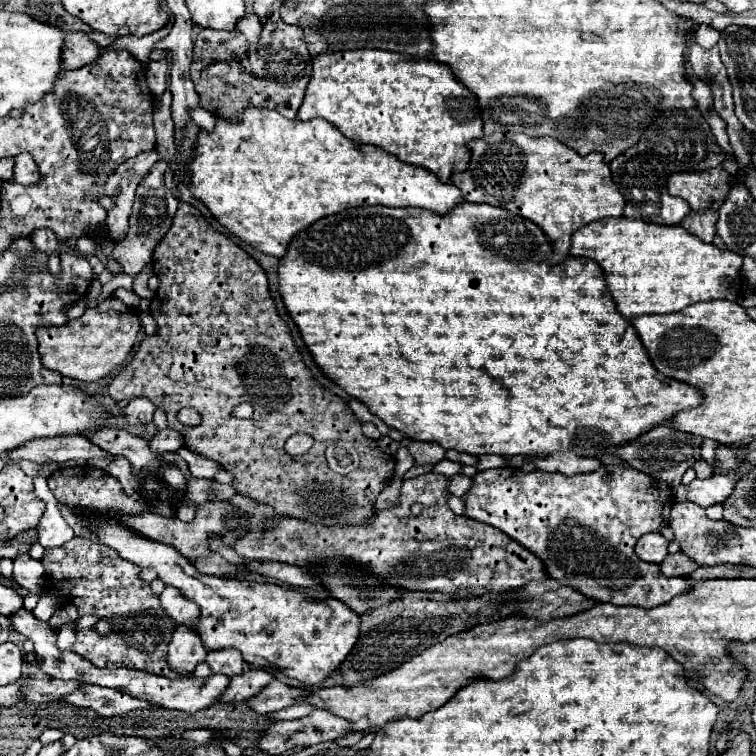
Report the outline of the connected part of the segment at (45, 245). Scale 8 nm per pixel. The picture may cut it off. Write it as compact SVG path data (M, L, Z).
M38 229L38 231L34 231L30 237L32 237L34 247L36 247L38 251L44 251L44 253L54 253L54 251L58 251L58 239L56 239L56 235L54 235L52 231L48 231L48 229Z

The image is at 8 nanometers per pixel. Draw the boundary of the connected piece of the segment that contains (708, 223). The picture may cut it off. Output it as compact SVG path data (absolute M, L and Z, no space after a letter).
M692 211L684 221L684 229L696 237L700 237L704 243L712 243L716 235L716 211Z

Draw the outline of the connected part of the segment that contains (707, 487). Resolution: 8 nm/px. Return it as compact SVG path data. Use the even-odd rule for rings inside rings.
M714 473L708 479L694 479L688 487L674 487L674 499L676 501L692 501L700 507L710 507L716 503L724 503L736 487L736 479L724 475L724 473Z

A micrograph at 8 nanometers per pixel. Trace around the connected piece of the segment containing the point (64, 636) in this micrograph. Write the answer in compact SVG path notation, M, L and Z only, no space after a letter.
M68 623L60 629L58 633L58 641L56 641L56 647L60 647L60 651L66 651L72 647L74 643L74 637L76 637L76 625L74 623Z

